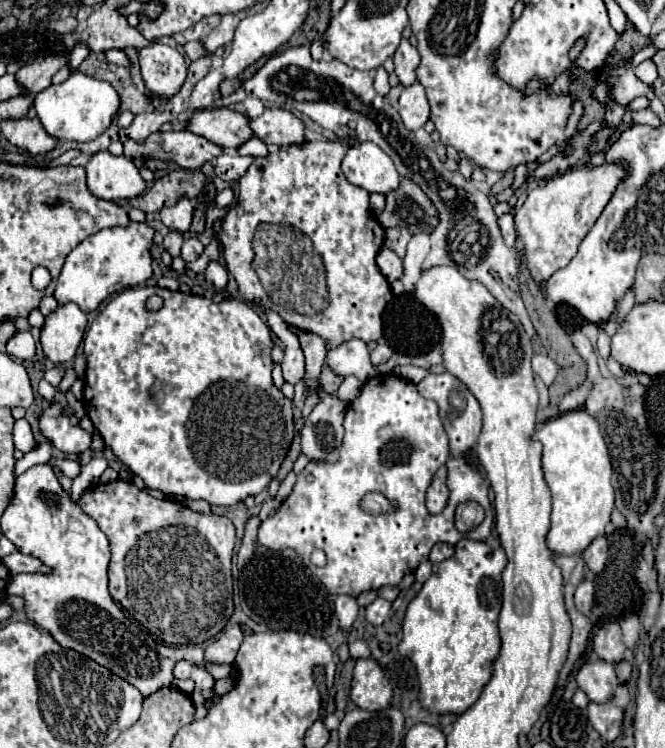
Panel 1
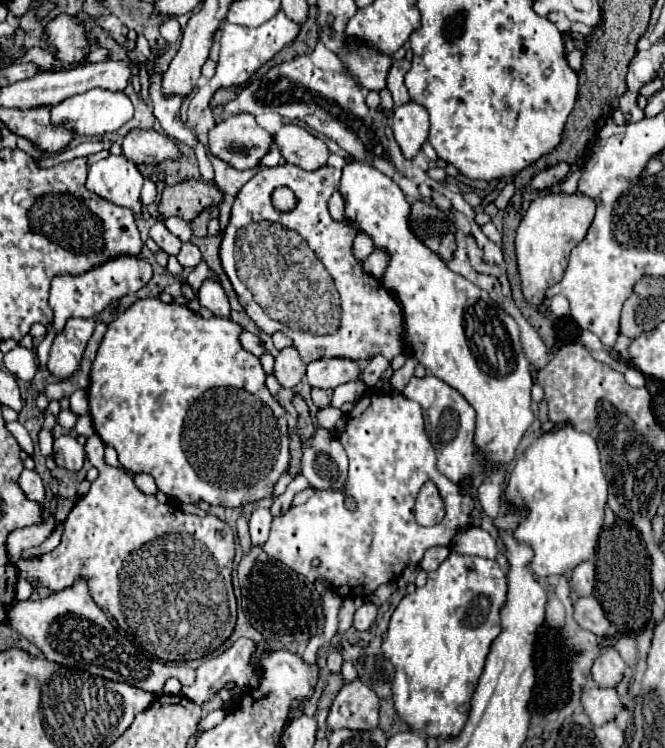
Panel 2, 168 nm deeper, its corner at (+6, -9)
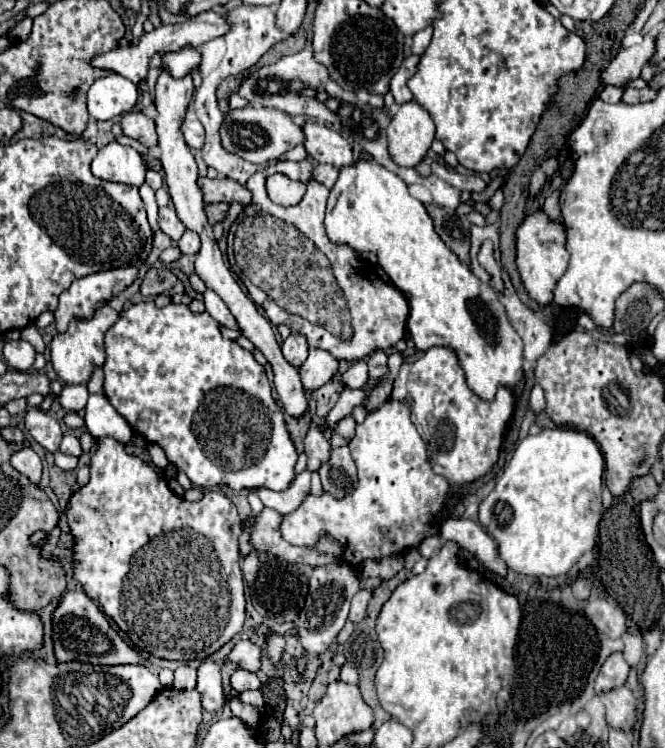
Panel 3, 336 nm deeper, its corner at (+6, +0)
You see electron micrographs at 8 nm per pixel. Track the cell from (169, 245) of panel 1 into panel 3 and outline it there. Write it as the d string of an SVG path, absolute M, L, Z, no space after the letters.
M166 206L166 208L160 208L160 216L158 216L158 226L162 232L166 232L172 240L178 240L184 232L186 232L186 226L182 226L180 218L176 216L176 210L174 206Z

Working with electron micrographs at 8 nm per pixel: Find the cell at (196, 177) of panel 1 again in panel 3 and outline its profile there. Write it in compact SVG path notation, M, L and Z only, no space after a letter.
M198 178L198 184L204 192L204 202L240 202L242 206L248 206L252 202L252 194L246 186L230 180L230 178Z

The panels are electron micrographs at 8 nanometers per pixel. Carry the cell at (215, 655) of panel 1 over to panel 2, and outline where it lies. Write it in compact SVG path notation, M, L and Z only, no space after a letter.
M238 639L222 655L204 661L196 669L196 683L192 687L182 687L182 695L198 705L212 699L226 683L236 683L242 689L258 685L258 671L250 663L256 645L252 639Z

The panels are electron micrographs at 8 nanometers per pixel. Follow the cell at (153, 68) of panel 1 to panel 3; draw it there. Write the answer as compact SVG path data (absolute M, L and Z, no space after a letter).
M186 116L184 118L182 132L184 132L184 138L186 138L190 148L198 148L200 150L204 146L204 126L198 122L196 116Z

